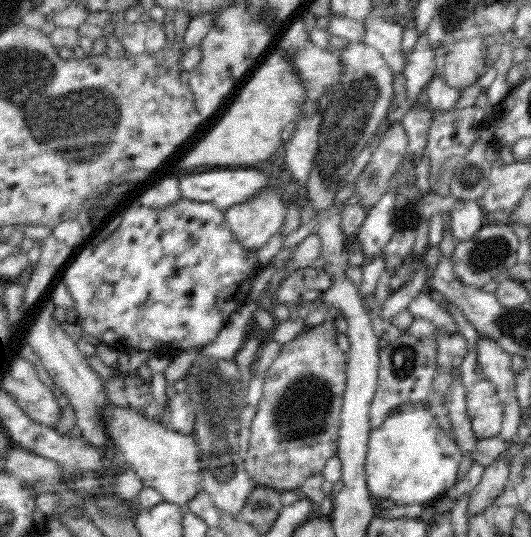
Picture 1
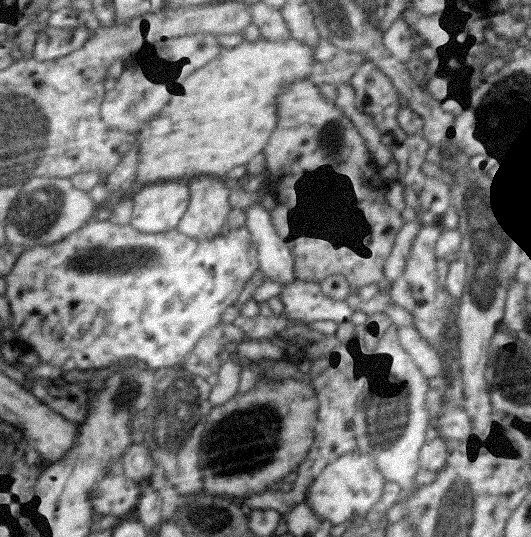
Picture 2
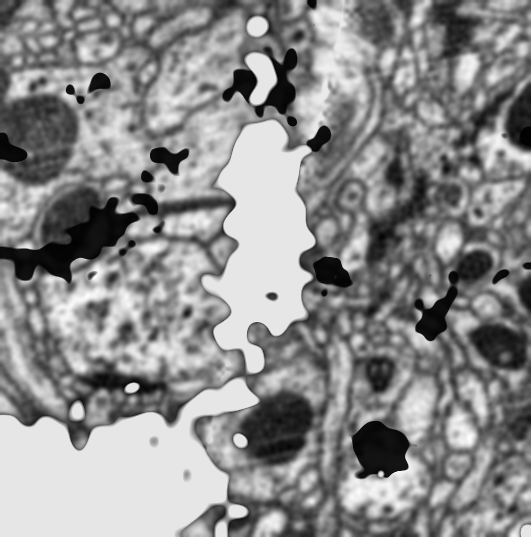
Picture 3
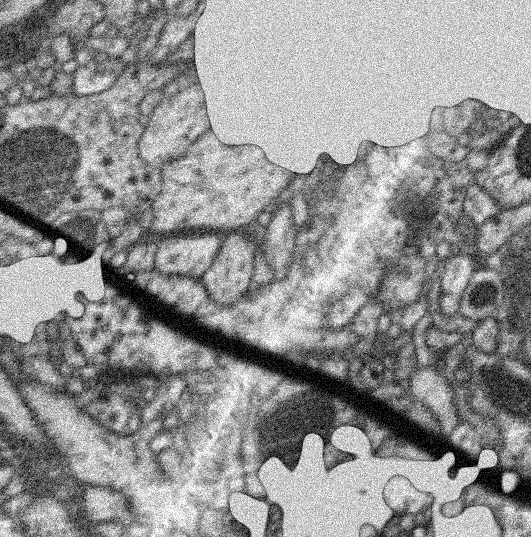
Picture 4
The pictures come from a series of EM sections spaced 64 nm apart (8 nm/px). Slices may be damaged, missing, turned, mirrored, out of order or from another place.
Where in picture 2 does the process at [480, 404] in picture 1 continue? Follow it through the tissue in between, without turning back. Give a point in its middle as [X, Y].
[455, 423]

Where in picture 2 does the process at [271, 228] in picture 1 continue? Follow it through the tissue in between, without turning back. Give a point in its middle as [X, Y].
[209, 209]

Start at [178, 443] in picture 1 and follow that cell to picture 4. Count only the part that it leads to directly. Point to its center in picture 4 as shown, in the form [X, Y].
[100, 458]

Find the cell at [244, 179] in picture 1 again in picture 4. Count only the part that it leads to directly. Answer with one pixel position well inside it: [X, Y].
[191, 256]

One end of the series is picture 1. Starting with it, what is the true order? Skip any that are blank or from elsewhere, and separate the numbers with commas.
1, 3, 4, 2

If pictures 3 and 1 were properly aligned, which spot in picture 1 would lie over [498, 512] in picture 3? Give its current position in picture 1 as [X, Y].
[524, 495]

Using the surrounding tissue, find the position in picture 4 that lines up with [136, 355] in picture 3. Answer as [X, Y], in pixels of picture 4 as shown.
[161, 343]

